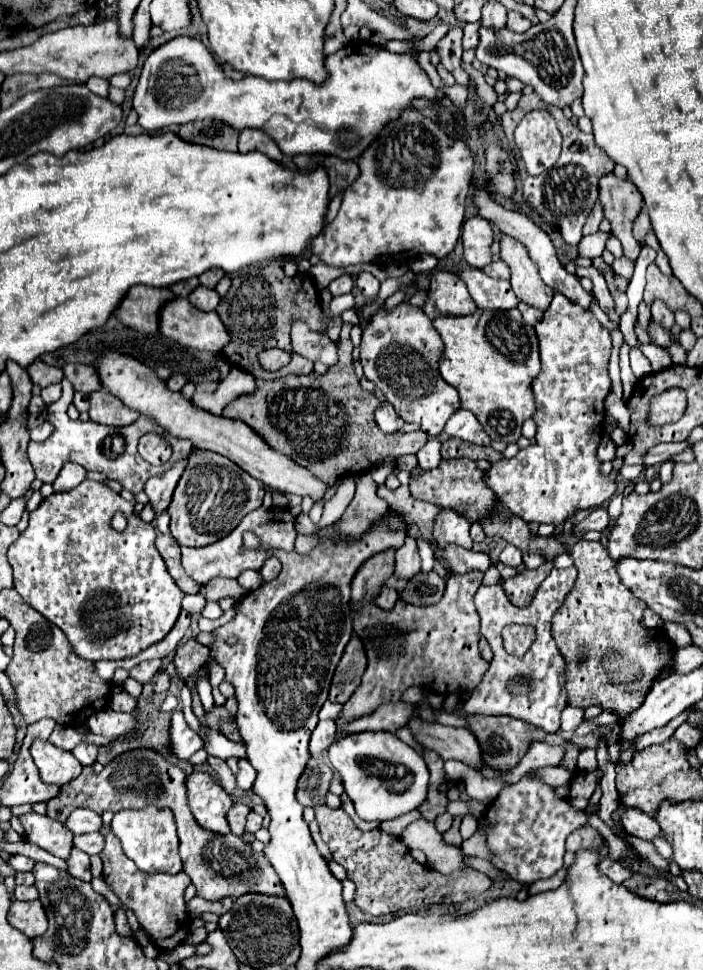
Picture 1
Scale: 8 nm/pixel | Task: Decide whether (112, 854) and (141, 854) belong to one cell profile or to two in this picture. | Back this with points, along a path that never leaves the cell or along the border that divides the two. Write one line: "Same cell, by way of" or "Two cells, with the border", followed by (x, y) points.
Two cells, with the border (112, 831), (115, 837), (120, 840), (124, 854), (130, 860), (133, 860), (134, 864), (142, 872), (179, 874), (184, 871)

